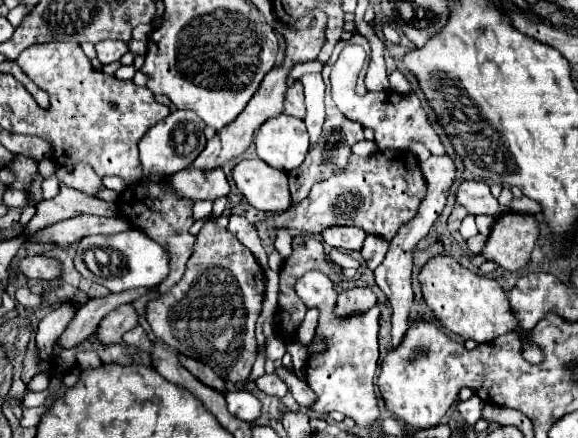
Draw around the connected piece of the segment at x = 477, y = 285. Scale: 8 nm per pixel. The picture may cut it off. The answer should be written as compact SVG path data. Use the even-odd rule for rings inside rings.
M449 255L433 257L421 271L419 281L423 285L423 299L425 303L435 311L437 319L453 333L461 335L463 339L475 339L477 343L487 343L497 339L499 335L517 333L523 345L523 357L525 361L537 365L543 361L543 351L537 343L529 339L529 331L521 329L517 317L511 311L509 299L501 285L495 279L479 277L473 271L461 267L455 259Z

